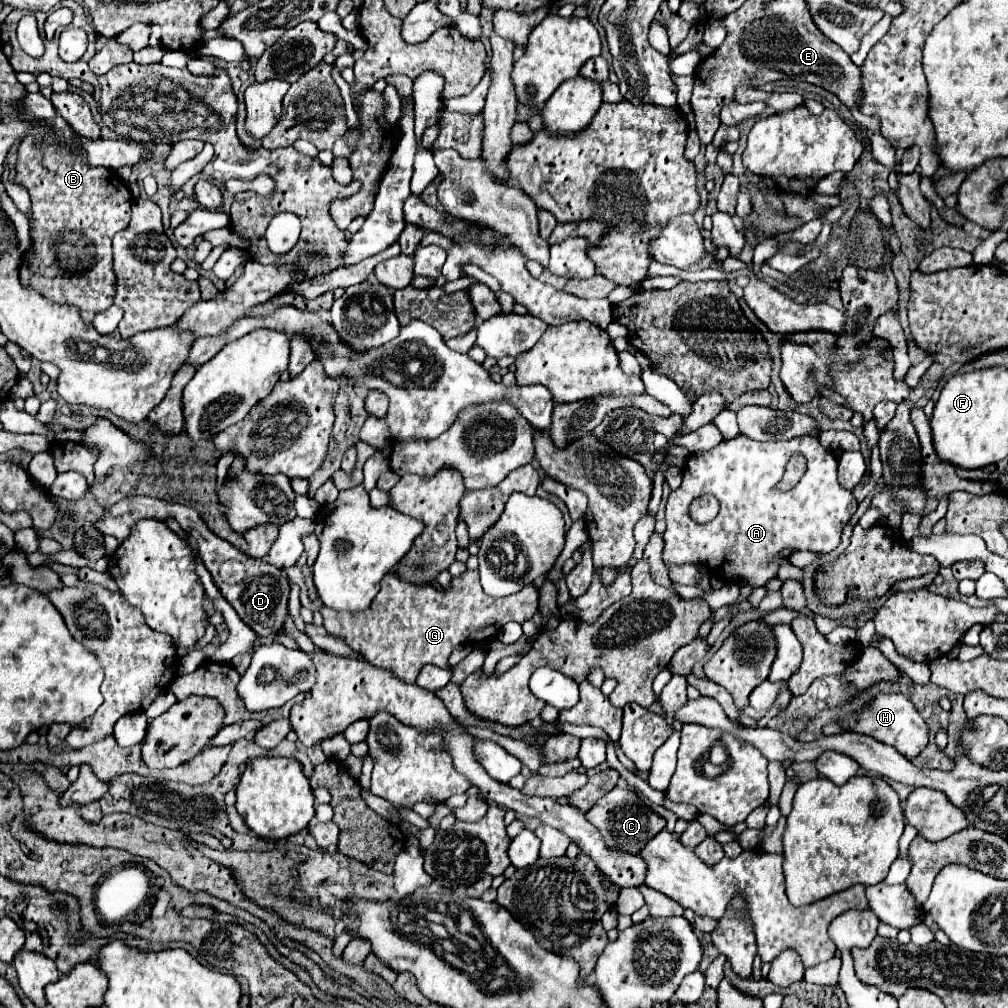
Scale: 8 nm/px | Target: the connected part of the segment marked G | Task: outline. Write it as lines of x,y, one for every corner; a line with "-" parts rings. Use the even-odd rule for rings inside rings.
465,571
461,577
453,579
447,591
431,585
415,587
391,573
383,577
381,591
373,599
369,613
339,613
321,607
321,615
331,635
345,639
349,647
361,651
373,665
399,673
403,683
415,683
425,663
447,667
447,659
457,645
465,641
489,643
503,623
525,623
537,613
537,607
539,593
533,585
525,585
519,593
497,599
483,593
477,571

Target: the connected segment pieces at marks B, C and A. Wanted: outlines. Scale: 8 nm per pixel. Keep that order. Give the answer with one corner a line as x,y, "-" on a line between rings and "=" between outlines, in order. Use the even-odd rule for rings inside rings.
57,115
33,127
19,147
15,183
23,185
31,197
31,247
23,255
21,283
53,301
77,305
83,321
91,323
99,311
113,305
111,239
129,225
133,197
115,171
91,167
83,155
69,151
69,145
79,145
79,139
-
45,127
53,127
57,135
51,143
45,141
=
627,787
611,789
585,815
587,815
589,823
599,829
599,833
603,835
603,841
611,849
631,853
631,855
639,855
639,851
653,839
653,835
657,835
659,831
665,829
665,819
659,817
657,813
653,813
639,799
639,795
635,791
631,791
631,789
627,789
=
745,435
721,441
717,447
705,453
691,453
685,467
683,467
683,483
679,489
671,491
667,499
667,531
663,561
667,565
683,565
683,563
701,563
709,567
711,573
723,577
725,581
747,581
753,589
763,587
769,579
777,575
779,565
779,551
791,547
793,551
813,551
813,553
829,553
839,545
841,531
845,523
857,509
857,501
851,491
843,489
837,483
837,455
831,449
825,449
817,437
797,437
789,441
773,441
773,443
759,443
-
803,453
807,459
807,473
803,479
789,491
777,489
781,479
779,467
783,467
791,455
-
701,495
715,495
721,503
719,515
711,523
697,525
689,517
691,499

